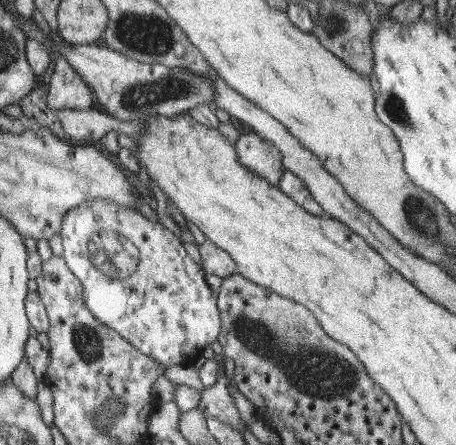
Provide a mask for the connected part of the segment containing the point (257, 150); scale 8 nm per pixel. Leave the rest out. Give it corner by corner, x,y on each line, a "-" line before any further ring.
255,132
240,135
235,145
238,162
277,185
284,174
282,156
272,143
263,140

